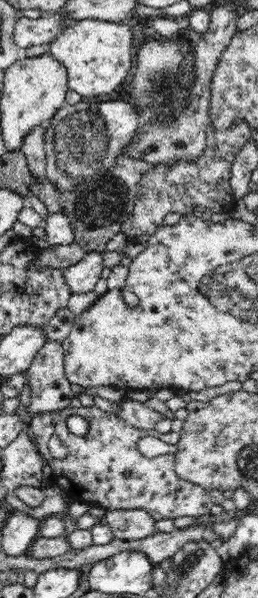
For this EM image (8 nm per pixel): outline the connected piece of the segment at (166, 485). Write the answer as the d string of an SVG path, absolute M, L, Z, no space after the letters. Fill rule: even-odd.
M84 405L80 407L67 406L60 410L35 414L28 418L27 429L44 461L57 475L57 482L70 498L71 503L85 502L91 505L99 505L108 511L141 509L149 513L155 522L166 519L176 520L179 517L198 518L210 514L214 506L209 490L180 478L176 474L175 454L163 454L148 458L139 451L138 443L142 437L156 437L165 443L176 444L180 439L180 434L172 431L168 434L161 434L156 429L141 429L131 425L121 416L105 412L97 406L85 407ZM73 414L81 415L89 421L89 433L85 437L77 437L67 429L65 418ZM53 435L67 448L67 454L62 459L55 458L49 452L47 444Z

